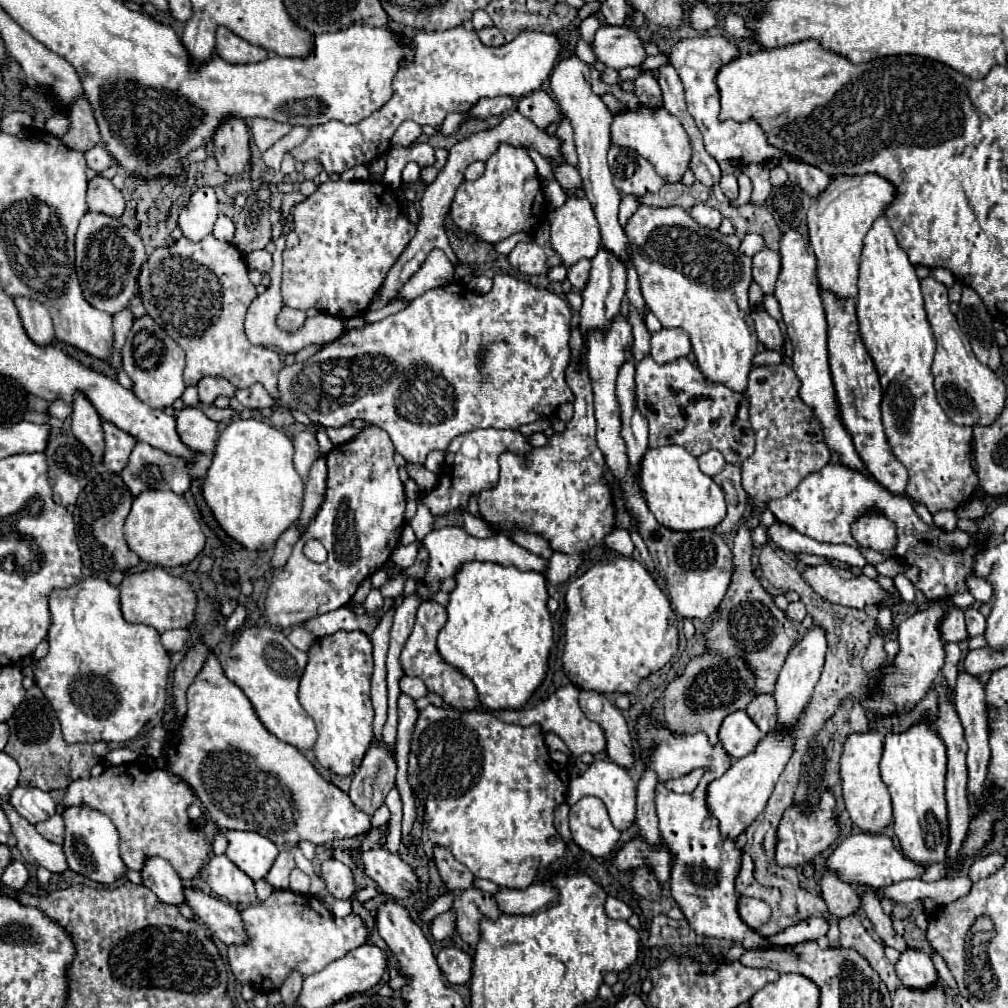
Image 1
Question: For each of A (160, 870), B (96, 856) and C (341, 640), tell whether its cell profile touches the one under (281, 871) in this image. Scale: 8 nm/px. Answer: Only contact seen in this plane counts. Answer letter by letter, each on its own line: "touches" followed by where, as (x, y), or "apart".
A: apart
B: apart
C: apart

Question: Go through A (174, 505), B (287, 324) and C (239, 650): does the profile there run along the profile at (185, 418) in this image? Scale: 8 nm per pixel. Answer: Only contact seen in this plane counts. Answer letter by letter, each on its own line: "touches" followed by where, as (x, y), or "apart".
A: apart
B: apart
C: apart

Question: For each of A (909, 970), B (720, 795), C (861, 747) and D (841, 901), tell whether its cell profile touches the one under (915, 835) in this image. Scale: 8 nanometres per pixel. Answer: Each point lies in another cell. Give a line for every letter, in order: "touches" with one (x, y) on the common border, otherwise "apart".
A: apart
B: apart
C: touches (883, 781)
D: apart

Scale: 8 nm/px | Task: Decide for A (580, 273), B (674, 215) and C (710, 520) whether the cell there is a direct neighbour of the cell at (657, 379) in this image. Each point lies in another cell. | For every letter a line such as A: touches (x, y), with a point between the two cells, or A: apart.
A: apart
B: touches (716, 383)
C: touches (676, 445)

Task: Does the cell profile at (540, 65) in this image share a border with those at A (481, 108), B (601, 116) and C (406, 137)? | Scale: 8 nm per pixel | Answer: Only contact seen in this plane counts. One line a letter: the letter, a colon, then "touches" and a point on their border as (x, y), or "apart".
A: touches (490, 97)
B: touches (555, 65)
C: touches (400, 125)

